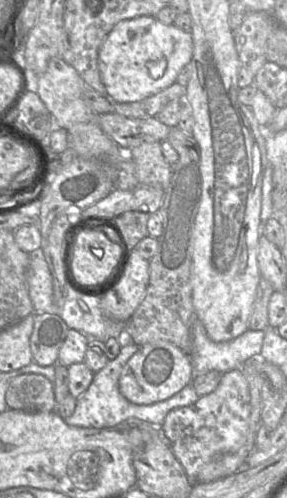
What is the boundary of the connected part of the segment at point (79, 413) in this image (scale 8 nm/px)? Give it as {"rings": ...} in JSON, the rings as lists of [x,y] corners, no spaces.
{"rings":[[[135,343],[128,344],[121,348],[118,356],[101,370],[94,374],[93,380],[88,389],[77,398],[74,413],[65,418],[65,422],[72,426],[83,428],[114,428],[122,426],[130,420],[143,420],[155,426],[161,427],[166,415],[174,409],[194,404],[199,396],[193,384],[189,383],[172,397],[149,405],[138,405],[128,401],[120,392],[119,377],[127,361],[139,350]]]}

